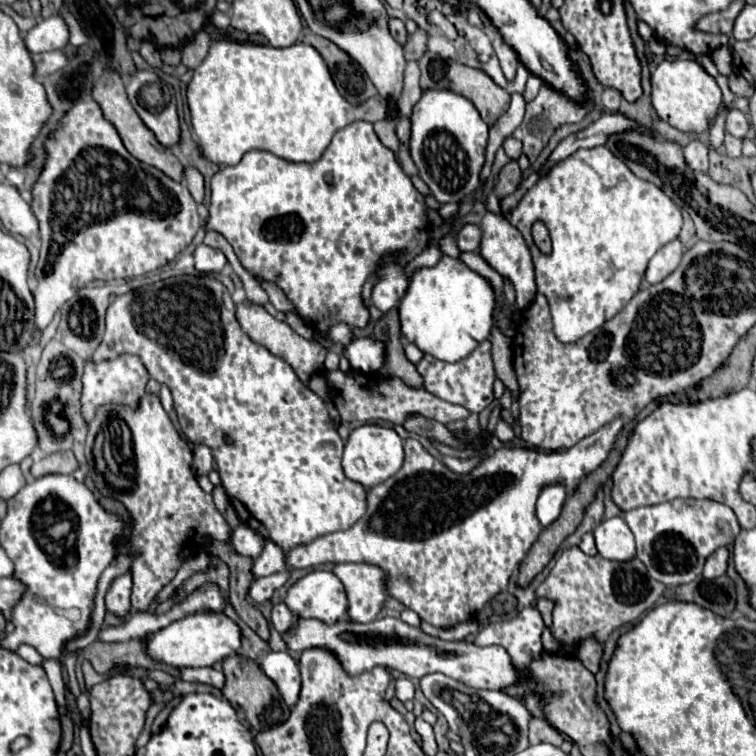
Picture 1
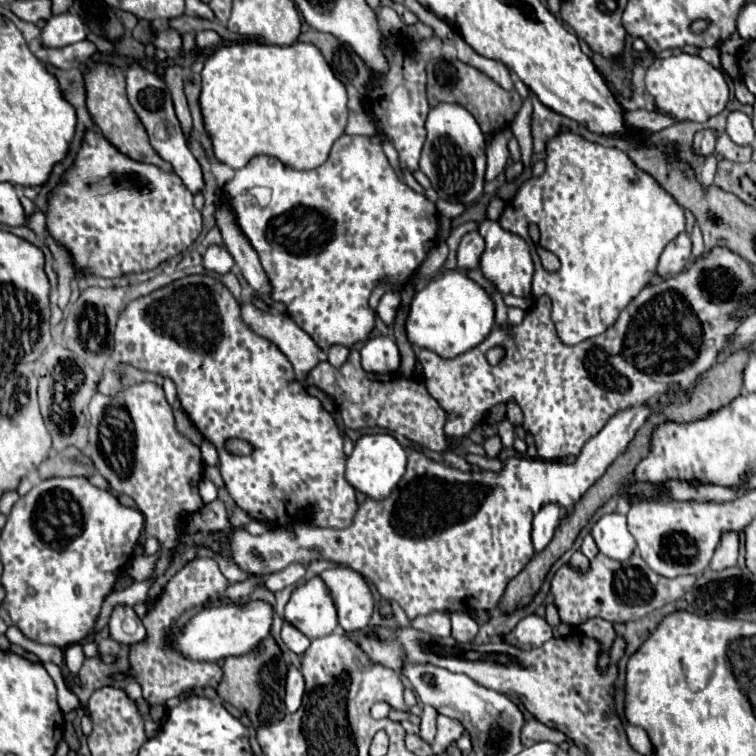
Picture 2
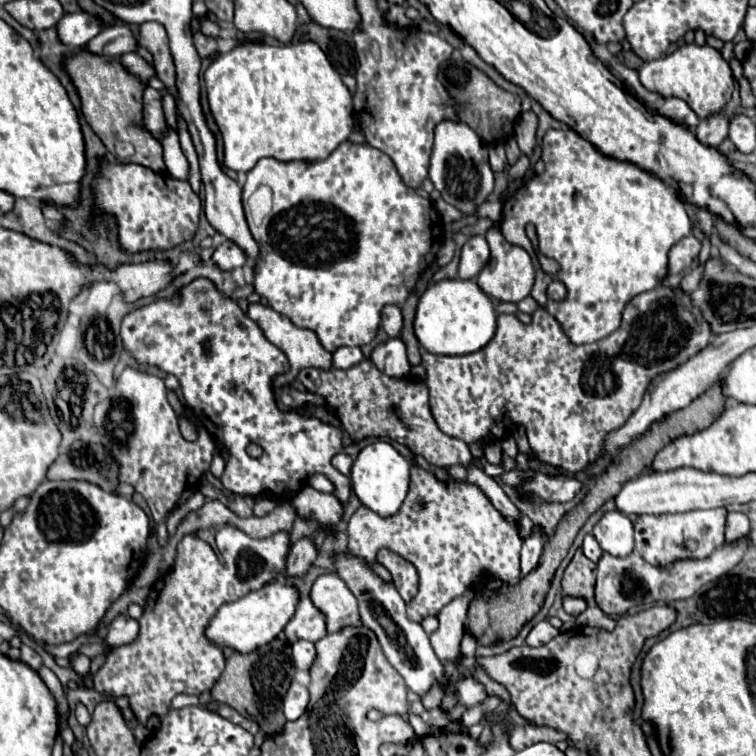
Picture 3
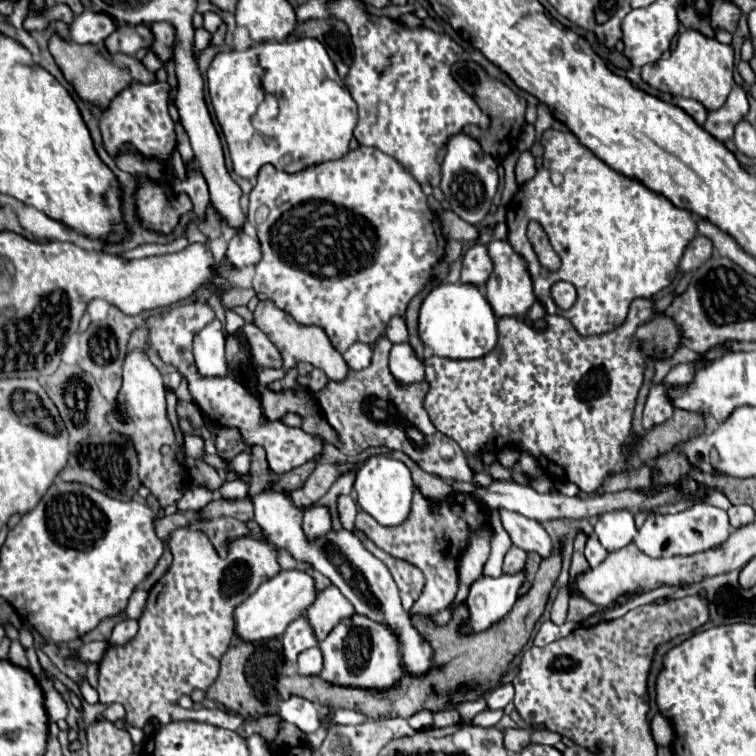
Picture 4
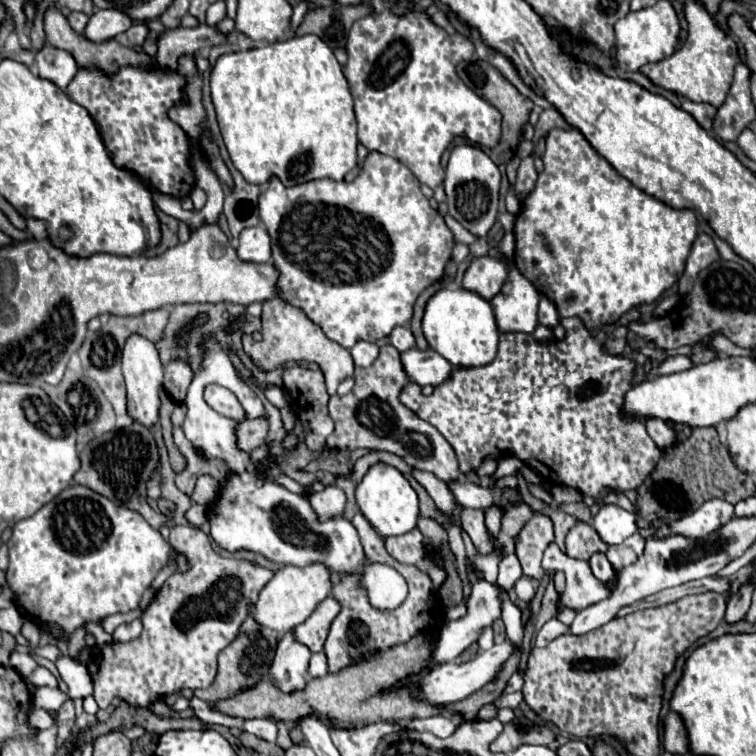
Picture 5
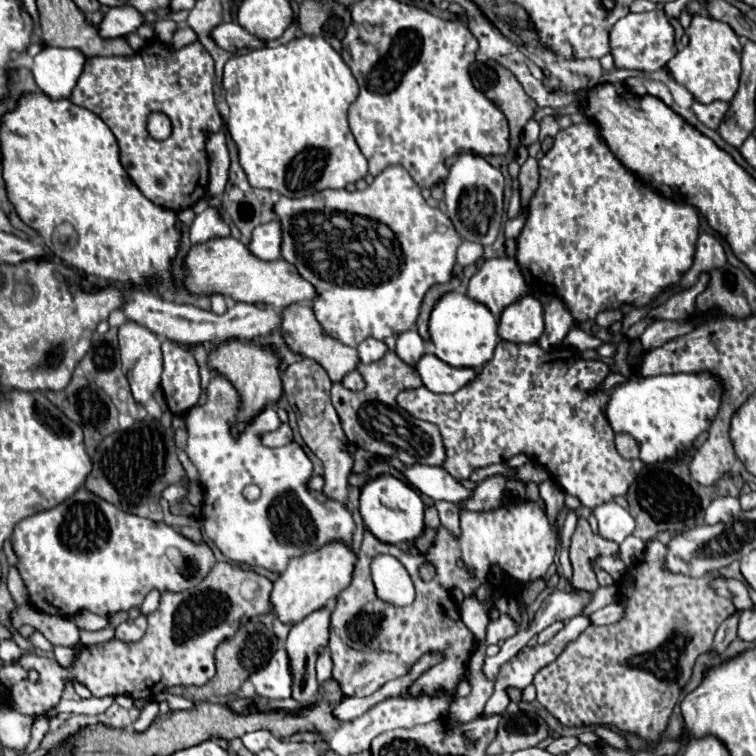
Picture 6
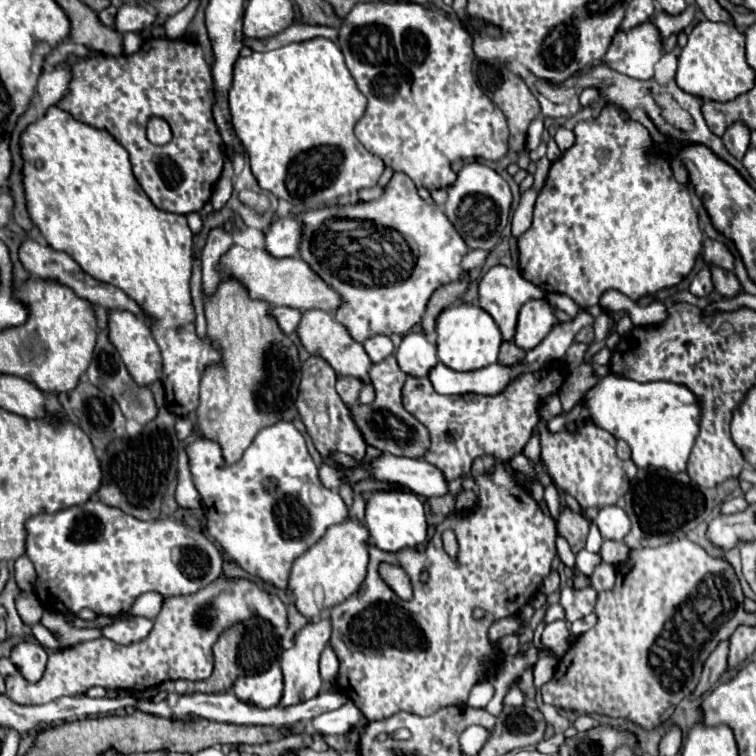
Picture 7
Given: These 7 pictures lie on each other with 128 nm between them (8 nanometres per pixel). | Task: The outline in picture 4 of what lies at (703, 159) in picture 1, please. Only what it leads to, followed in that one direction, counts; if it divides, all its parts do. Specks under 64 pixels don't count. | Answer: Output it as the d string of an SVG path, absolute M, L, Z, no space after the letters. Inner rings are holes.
M734 86L726 104L714 112L708 114L708 120L704 122L704 130L710 132L716 140L724 142L734 136L734 128L744 116L748 114L748 94L742 86Z

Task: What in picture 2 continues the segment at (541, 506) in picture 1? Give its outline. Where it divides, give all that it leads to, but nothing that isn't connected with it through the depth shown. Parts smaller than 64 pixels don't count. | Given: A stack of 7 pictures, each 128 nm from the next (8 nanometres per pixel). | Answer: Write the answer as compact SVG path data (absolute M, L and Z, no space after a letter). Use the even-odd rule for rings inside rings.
M556 504L542 506L542 510L534 516L534 522L532 522L534 552L542 552L548 546L558 524L560 524L560 506Z

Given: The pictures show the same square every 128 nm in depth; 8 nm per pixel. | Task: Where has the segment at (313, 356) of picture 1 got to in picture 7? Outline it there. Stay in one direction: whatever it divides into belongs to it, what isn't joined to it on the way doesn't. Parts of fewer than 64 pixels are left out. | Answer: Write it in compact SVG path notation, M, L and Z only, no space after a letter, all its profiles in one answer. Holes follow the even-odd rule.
M308 310L302 314L300 326L298 326L298 336L304 344L304 348L310 354L322 356L340 376L354 376L360 378L362 382L370 382L368 380L368 368L372 366L372 362L368 360L368 354L364 352L364 346L356 340L352 340L348 328L344 328L344 324L336 322L334 316L330 312L324 310Z

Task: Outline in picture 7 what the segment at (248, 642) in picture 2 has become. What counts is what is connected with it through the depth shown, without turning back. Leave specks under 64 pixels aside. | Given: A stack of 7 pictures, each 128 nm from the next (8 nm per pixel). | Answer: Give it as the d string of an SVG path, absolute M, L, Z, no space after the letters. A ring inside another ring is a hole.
M350 516L344 522L328 528L328 532L294 562L288 586L294 596L296 608L304 616L316 616L320 612L320 606L332 608L336 604L342 604L348 596L352 596L352 592L356 592L356 588L360 588L368 570L368 540L370 532L366 524Z

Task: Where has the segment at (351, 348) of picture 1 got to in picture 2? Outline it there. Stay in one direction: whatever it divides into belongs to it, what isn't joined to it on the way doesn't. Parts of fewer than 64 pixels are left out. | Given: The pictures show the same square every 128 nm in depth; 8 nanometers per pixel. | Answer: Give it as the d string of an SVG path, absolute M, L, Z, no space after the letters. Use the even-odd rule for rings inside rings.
M388 336L370 338L368 342L364 342L360 356L362 356L362 368L366 372L390 374L400 368L400 352L396 348L396 342Z

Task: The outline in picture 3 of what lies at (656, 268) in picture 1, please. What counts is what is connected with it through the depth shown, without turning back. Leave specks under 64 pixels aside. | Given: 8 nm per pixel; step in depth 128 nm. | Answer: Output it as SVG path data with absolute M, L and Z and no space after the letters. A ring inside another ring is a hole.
M686 236L678 244L674 244L670 254L668 254L668 268L670 268L670 272L678 274L678 272L690 268L692 262L696 260L700 248L702 248L702 242L696 236Z

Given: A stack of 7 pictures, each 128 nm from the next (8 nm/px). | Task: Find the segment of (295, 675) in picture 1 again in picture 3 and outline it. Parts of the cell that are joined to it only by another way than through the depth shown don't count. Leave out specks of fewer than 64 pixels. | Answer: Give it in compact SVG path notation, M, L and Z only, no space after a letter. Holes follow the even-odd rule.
M292 682L292 686L288 688L288 694L286 694L286 700L284 700L284 716L286 716L286 720L290 720L290 722L298 720L306 712L308 700L310 700L308 688L298 684L298 682Z

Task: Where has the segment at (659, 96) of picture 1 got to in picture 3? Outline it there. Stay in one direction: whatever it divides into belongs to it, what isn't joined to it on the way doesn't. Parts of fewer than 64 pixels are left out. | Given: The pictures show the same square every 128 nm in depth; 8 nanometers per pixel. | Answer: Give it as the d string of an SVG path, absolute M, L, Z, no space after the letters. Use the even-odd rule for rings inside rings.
M694 42L684 44L674 54L666 56L664 60L658 58L658 60L646 62L638 70L638 74L640 74L640 82L644 88L658 92L664 98L676 96L676 98L686 100L700 118L720 112L726 106L726 102L730 100L732 88L734 88L730 64L722 58L722 54L716 48L712 48L708 44L704 44L704 46L698 46Z

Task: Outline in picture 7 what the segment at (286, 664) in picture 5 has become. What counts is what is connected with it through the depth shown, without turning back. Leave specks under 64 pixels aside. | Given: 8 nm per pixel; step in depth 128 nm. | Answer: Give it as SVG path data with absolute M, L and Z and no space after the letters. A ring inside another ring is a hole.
M272 664L270 670L256 676L242 676L234 684L234 694L238 700L248 702L258 708L272 708L282 696L282 672L280 664Z

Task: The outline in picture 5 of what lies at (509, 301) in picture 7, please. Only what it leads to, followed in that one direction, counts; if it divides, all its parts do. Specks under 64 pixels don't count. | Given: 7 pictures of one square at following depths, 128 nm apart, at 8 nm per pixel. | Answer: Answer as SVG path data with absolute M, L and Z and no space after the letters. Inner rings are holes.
M474 258L464 274L462 286L470 292L480 294L484 300L492 300L492 296L496 296L496 292L500 292L500 288L504 286L510 268L512 266L500 258Z

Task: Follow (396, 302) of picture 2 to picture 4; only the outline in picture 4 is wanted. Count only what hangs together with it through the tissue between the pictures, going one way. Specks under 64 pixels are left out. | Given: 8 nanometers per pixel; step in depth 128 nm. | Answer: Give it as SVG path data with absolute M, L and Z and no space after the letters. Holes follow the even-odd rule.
M392 318L388 328L386 328L386 336L392 344L402 344L408 342L408 328L406 322L402 318Z

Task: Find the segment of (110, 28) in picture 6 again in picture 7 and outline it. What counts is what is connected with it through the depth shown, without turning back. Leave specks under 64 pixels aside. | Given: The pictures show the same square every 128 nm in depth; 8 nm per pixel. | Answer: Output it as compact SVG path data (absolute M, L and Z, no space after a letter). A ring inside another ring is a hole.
M124 4L116 14L116 30L126 32L140 32L146 26L152 26L156 22L156 16L148 12L142 4Z

